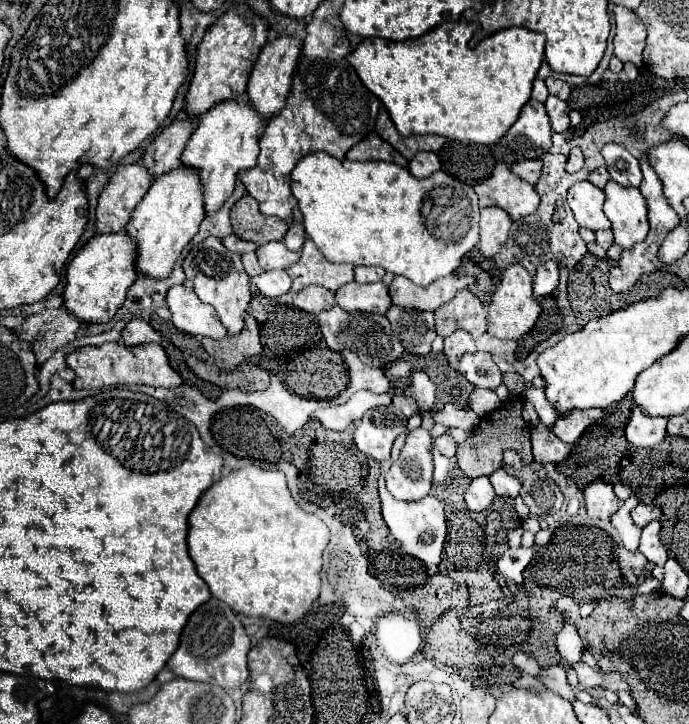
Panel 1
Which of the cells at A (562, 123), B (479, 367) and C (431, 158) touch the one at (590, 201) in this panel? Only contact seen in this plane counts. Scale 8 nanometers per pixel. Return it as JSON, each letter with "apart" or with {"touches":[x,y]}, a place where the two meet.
{"A":"apart","B":"apart","C":"apart"}

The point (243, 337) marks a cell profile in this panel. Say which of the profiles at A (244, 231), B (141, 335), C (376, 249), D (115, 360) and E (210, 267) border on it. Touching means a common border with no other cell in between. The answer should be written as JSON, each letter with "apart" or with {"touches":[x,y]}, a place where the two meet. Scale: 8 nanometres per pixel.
{"A":"apart","B":"apart","C":"apart","D":"apart","E":{"touches":[241,329]}}

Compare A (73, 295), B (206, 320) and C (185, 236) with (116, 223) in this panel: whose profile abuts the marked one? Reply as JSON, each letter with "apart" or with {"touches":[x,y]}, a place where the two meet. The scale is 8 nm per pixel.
{"A":{"touches":[109,233]},"B":"apart","C":{"touches":[138,203]}}

